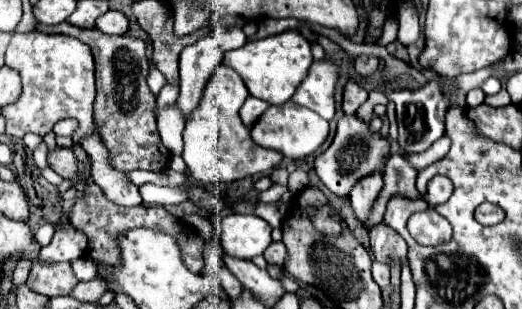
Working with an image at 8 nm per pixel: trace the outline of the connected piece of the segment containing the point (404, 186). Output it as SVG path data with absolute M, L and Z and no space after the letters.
M401 154L389 156L381 174L383 174L383 188L371 208L369 220L365 222L367 232L383 220L385 206L393 196L403 196L403 198L417 198L419 196L419 192L415 188L417 170L413 170Z

